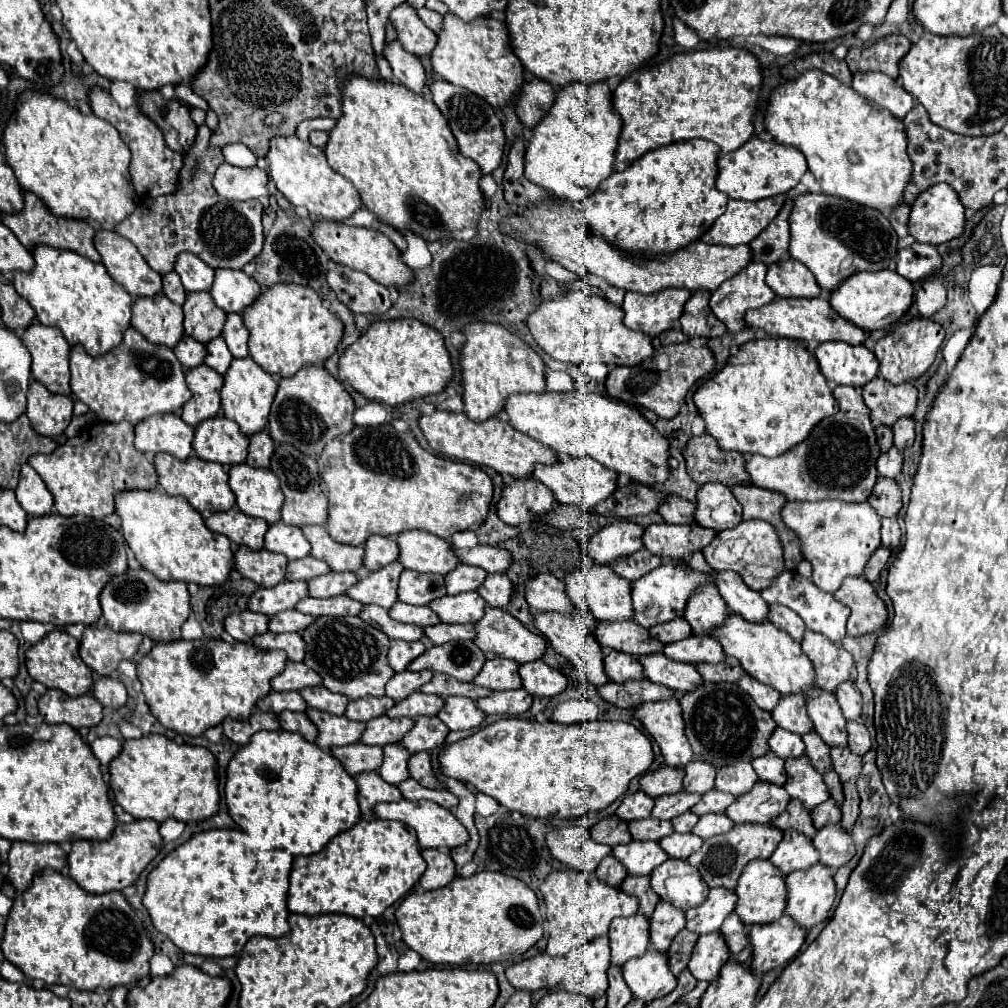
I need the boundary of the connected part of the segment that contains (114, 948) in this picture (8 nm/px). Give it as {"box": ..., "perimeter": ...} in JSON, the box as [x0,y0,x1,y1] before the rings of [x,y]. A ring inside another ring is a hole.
{"box":[1,869,153,991],"perimeter":[[[45,869],[33,877],[33,883],[27,891],[15,895],[1,939],[1,951],[9,963],[25,973],[27,979],[41,979],[49,985],[59,983],[75,989],[95,991],[99,987],[111,989],[115,985],[131,985],[143,977],[149,977],[153,943],[145,933],[143,921],[135,915],[119,891],[93,895],[79,889],[71,877]]]}

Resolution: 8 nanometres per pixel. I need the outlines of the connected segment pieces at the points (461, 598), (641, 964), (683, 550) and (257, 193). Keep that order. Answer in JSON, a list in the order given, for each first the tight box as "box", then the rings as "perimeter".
[{"box":[429,593,485,623],"perimeter":[[[457,593],[457,595],[445,595],[429,603],[429,607],[437,613],[437,617],[443,623],[475,623],[483,611],[485,603],[479,593]]]},{"box":[623,949,677,1003],"perimeter":[[[647,949],[645,955],[629,959],[623,965],[623,977],[635,999],[651,1003],[677,985],[677,977],[669,969],[669,955],[657,949]]]},{"box":[643,525,715,561],"perimeter":[[[649,525],[643,533],[643,545],[653,553],[669,561],[683,561],[695,551],[701,551],[711,543],[715,531],[691,525]]]},{"box":[213,163,269,199],"perimeter":[[[223,163],[213,177],[215,191],[225,199],[267,199],[269,175],[259,167],[235,167]]]}]

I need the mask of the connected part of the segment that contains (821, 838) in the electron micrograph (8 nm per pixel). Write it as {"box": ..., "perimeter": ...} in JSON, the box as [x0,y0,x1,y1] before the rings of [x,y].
{"box":[813,823,855,871],"perimeter":[[[839,823],[823,825],[813,837],[815,849],[819,851],[819,861],[833,871],[845,865],[855,855],[855,845],[851,833],[845,831]]]}

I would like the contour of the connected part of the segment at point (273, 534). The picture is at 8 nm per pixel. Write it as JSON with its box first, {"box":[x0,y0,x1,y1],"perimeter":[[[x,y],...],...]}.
{"box":[265,521,311,559],"perimeter":[[[283,521],[273,523],[265,533],[265,549],[271,553],[281,553],[287,559],[307,557],[311,553],[311,545],[305,535],[301,535],[301,529],[285,525]]]}

